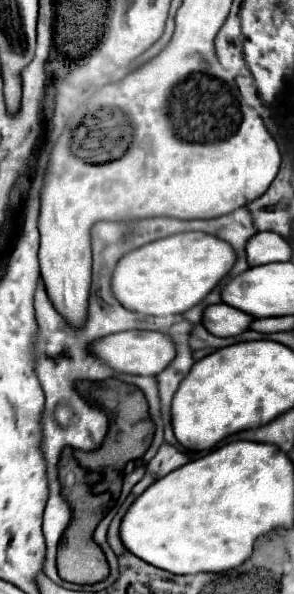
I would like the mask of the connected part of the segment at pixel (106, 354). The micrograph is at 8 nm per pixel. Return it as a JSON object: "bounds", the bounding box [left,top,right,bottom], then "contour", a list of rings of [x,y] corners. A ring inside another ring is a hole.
{"bounds":[89,330,175,376],"contour":[[[129,330],[111,336],[103,336],[89,346],[89,352],[99,358],[105,366],[123,372],[123,374],[137,374],[137,376],[157,376],[175,356],[175,348],[169,336],[161,332],[145,332],[145,330]]]}

